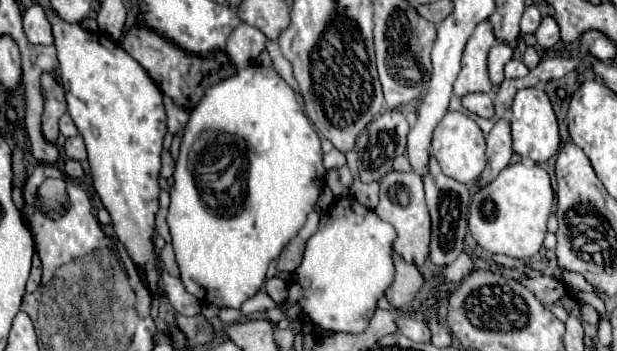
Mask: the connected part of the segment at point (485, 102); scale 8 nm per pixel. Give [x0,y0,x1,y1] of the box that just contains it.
[463,93,495,119]

